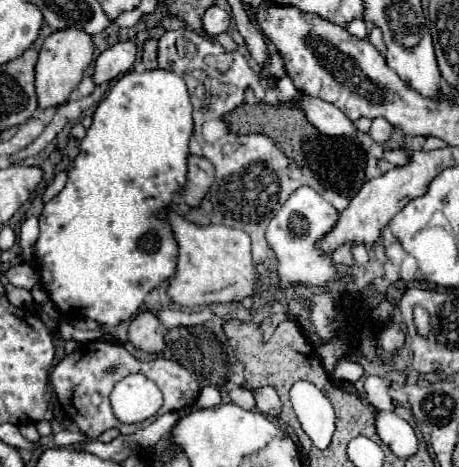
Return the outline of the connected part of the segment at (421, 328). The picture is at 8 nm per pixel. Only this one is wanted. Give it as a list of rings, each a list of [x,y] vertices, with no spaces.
[[[421,306],[413,308],[413,324],[415,324],[419,336],[423,336],[423,338],[429,336],[429,332],[431,332],[431,316],[429,316],[429,312],[425,308],[421,308]]]

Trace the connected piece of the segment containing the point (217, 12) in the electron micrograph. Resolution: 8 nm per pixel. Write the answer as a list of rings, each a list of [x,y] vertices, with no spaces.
[[[219,6],[207,8],[207,12],[203,16],[203,30],[209,36],[219,36],[219,34],[227,32],[229,24],[231,24],[231,16],[223,8],[219,8]]]

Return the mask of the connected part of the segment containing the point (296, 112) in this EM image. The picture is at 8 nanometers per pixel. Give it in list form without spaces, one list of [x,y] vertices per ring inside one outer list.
[[[259,102],[255,106],[243,104],[235,112],[227,114],[225,120],[229,122],[229,130],[233,134],[263,134],[269,136],[291,160],[295,160],[299,166],[307,166],[313,170],[319,182],[327,190],[335,190],[339,194],[353,196],[363,184],[365,184],[365,152],[359,146],[357,140],[339,136],[323,136],[305,116],[305,112],[295,104],[279,104],[271,106],[265,102]]]

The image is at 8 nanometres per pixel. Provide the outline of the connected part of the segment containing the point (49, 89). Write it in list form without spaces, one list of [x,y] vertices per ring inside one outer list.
[[[65,28],[55,30],[41,46],[39,62],[35,66],[35,86],[37,86],[37,98],[39,108],[51,108],[65,104],[69,94],[77,88],[77,84],[83,78],[83,70],[93,60],[93,40],[87,32],[77,28]]]

